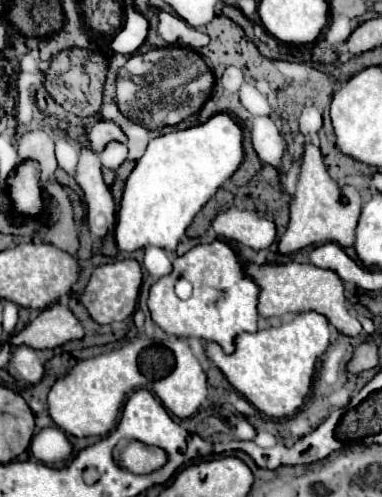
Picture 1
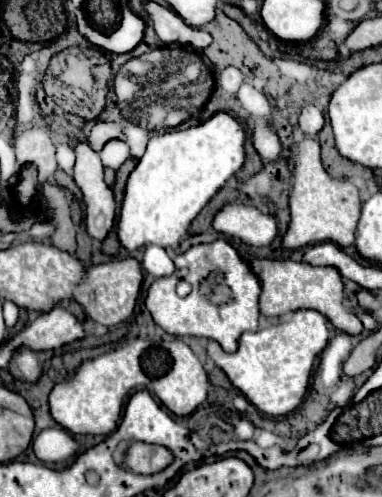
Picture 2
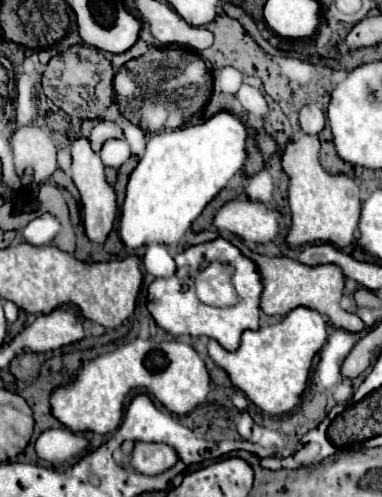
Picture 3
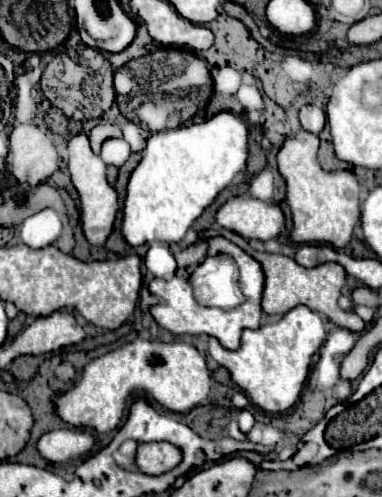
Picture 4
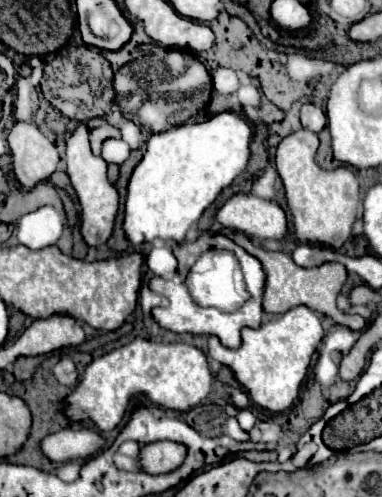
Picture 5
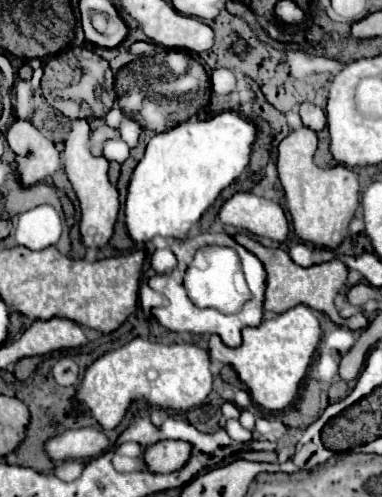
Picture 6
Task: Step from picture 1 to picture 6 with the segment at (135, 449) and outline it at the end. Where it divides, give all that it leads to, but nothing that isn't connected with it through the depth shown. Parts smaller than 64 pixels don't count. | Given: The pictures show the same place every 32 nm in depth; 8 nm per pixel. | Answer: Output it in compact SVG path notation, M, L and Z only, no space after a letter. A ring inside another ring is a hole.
M162 440L152 444L144 460L148 470L152 472L176 472L180 470L192 456L192 444L184 440Z

